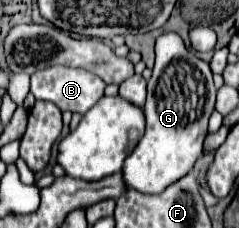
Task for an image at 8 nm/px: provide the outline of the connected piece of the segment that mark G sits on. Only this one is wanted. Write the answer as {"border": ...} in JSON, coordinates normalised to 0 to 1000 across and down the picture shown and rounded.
{"border":[[[745,145],[669,154],[653,171],[653,285],[619,355],[619,434],[603,461],[611,583],[527,689],[510,750],[527,811],[594,846],[669,846],[778,768],[845,671],[895,461],[904,382],[879,285],[828,259]]]}

